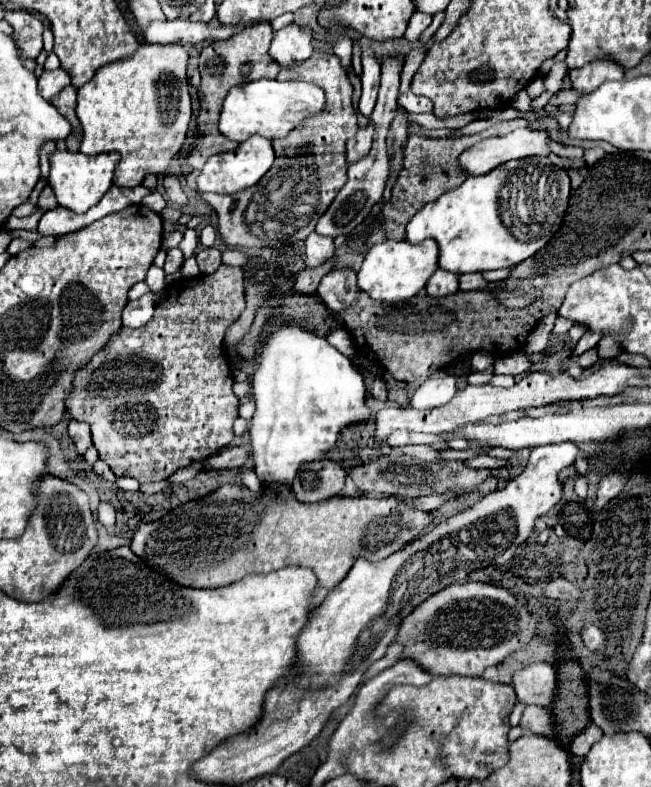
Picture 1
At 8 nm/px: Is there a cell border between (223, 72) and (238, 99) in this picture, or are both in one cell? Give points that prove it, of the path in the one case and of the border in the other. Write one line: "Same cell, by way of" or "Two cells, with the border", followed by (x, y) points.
Two cells, with the border (239, 144), (222, 135), (222, 132), (219, 130), (219, 116), (231, 88), (240, 87), (240, 85), (258, 79), (277, 80)

